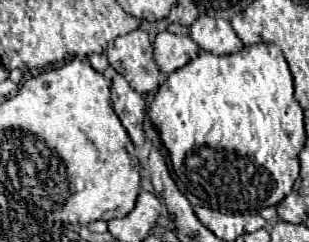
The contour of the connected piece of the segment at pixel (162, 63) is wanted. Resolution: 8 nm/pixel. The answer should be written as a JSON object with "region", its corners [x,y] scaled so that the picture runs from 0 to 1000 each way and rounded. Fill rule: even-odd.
{"region":[[[524,128],[498,161],[498,252],[531,310],[563,302],[641,227],[641,186],[608,145]]]}

